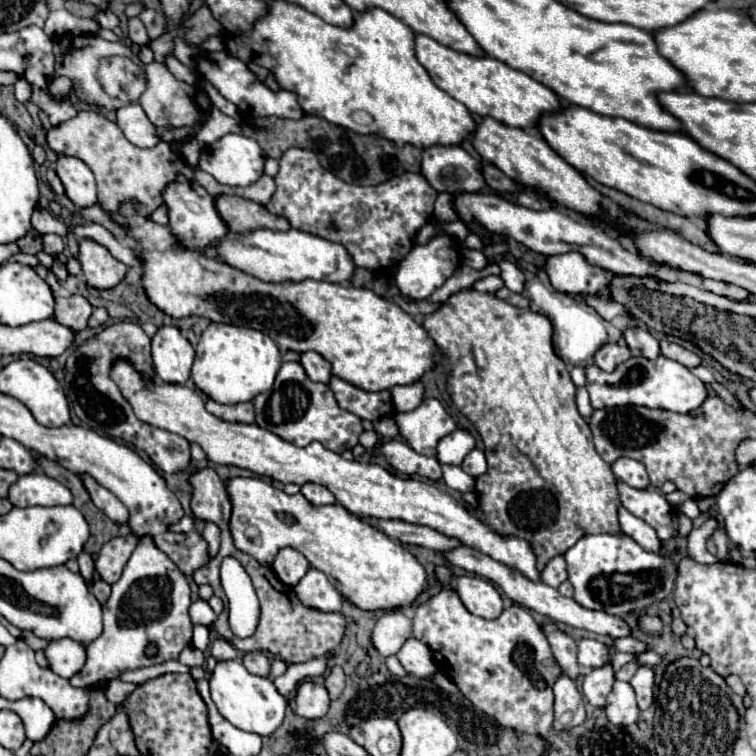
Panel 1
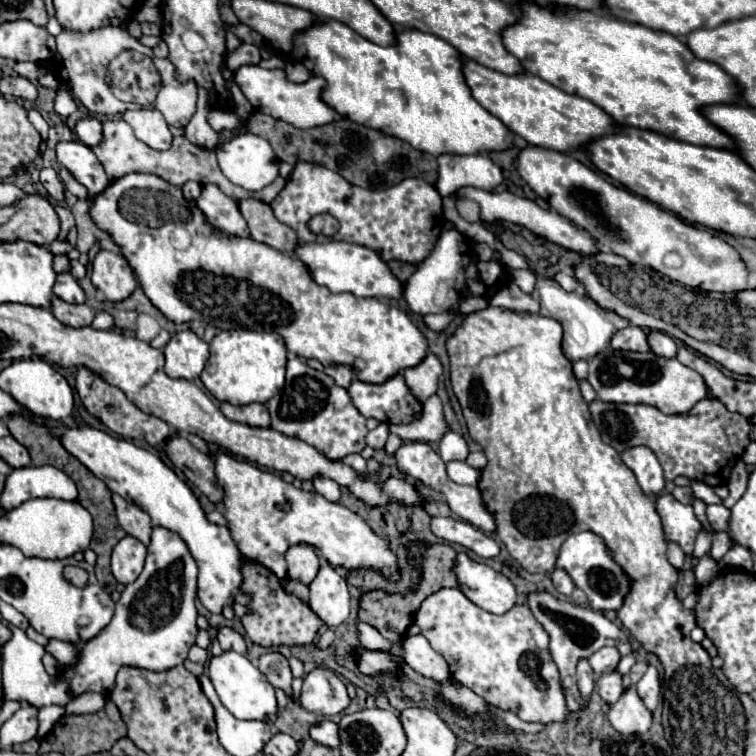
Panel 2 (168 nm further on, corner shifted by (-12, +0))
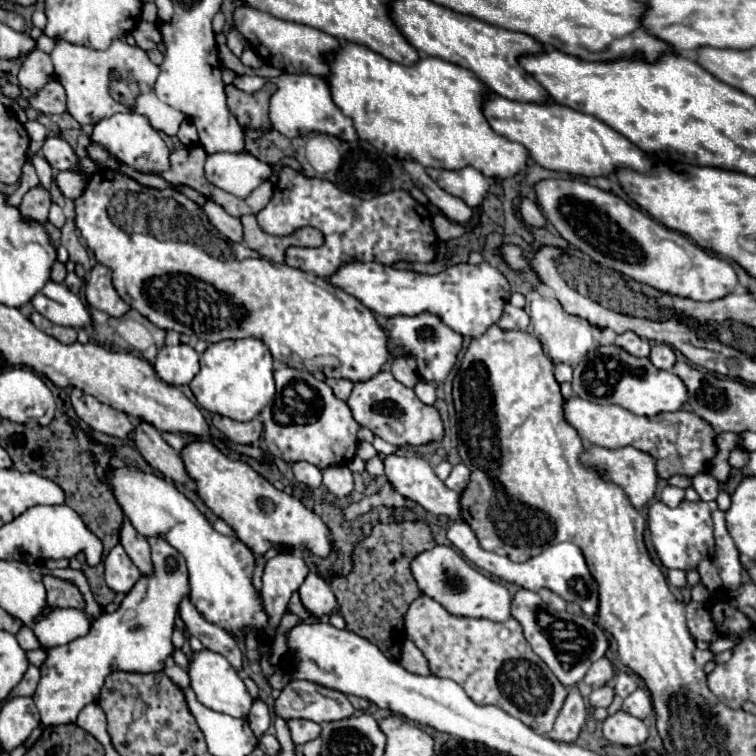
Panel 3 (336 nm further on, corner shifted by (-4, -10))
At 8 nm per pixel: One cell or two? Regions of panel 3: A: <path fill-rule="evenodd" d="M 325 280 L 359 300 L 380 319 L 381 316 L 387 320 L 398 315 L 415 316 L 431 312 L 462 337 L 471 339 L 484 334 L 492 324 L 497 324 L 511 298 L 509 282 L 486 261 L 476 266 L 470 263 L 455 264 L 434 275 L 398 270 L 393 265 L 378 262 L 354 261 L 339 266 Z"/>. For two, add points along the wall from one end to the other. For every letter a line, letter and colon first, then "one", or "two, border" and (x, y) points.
A: one

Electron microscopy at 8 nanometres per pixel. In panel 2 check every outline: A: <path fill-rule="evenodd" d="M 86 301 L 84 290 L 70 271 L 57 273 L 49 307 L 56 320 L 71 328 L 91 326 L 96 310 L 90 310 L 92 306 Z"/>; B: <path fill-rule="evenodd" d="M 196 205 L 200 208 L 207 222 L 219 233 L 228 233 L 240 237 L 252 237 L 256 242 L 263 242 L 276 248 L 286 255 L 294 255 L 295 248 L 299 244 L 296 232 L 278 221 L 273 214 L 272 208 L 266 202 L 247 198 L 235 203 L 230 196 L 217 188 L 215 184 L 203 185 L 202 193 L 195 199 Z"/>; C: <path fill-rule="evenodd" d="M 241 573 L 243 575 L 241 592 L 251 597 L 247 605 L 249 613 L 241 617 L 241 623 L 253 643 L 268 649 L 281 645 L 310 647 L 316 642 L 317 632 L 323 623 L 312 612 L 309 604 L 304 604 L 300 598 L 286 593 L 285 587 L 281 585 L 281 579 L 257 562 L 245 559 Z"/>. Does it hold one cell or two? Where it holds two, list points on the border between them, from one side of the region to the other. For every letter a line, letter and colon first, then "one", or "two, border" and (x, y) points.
A: two, border (53, 297), (60, 297), (69, 303), (85, 302)
B: two, border (237, 203), (241, 215), (247, 224), (249, 236)
C: one

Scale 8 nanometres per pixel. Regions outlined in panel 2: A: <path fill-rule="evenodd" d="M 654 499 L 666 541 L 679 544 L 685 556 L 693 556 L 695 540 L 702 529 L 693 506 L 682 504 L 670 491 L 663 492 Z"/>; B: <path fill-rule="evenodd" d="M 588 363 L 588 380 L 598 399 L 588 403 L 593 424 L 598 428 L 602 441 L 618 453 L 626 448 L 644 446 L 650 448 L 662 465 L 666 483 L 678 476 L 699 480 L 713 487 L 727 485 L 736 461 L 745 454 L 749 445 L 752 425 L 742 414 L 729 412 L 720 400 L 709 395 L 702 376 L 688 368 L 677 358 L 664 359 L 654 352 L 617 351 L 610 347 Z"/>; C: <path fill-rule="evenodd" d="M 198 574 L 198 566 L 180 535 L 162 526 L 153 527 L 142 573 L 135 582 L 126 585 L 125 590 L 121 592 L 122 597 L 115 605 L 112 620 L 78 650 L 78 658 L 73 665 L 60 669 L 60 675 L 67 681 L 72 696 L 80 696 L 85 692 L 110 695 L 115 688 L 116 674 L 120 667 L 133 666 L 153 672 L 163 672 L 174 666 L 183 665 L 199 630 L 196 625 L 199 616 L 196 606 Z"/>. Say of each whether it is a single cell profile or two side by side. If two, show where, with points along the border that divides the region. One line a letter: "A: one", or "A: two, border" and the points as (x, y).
A: one
B: two, border (709, 396), (699, 399), (687, 411), (670, 414), (647, 403), (608, 402), (598, 399)
C: one

